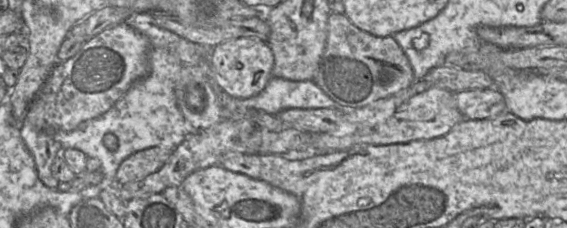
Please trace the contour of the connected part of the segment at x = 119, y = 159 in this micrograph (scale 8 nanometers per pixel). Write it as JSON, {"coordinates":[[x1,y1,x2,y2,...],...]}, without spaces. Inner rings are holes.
{"coordinates":[[132,21,132,27,143,34,149,41,150,50,147,75,135,82,103,115,82,123,73,131,57,131,52,134,53,139,60,143,63,149,77,149,82,151,87,157,95,158,100,161,99,171,101,171,104,176,101,182,101,191,116,182,115,176,118,167,132,154,152,147,174,150,185,137,190,134,190,125,185,122,185,119,177,106,175,84,179,79,179,73,182,68,188,66,204,67,204,59,209,61,209,48,204,45,188,41,169,30,160,28,149,22],[106,134,112,134,117,138,118,146,115,151,110,151,103,143,103,137]]}

